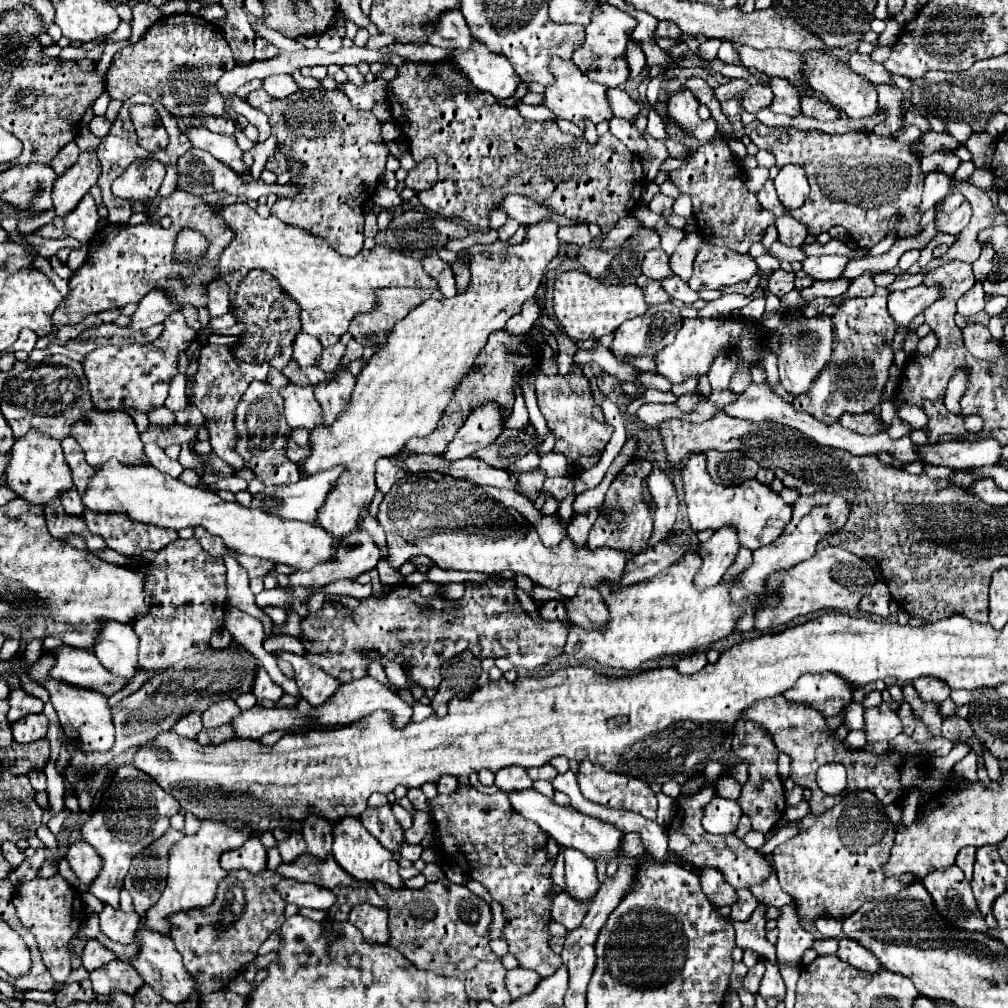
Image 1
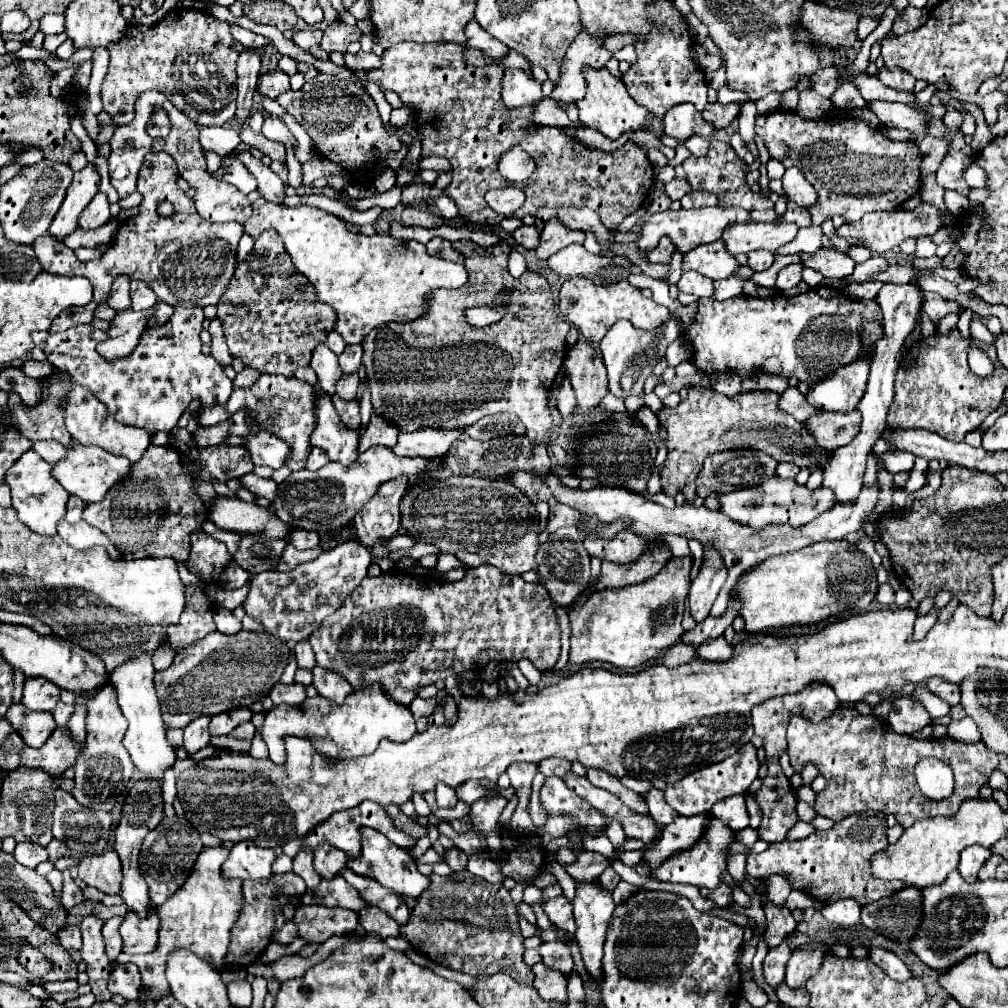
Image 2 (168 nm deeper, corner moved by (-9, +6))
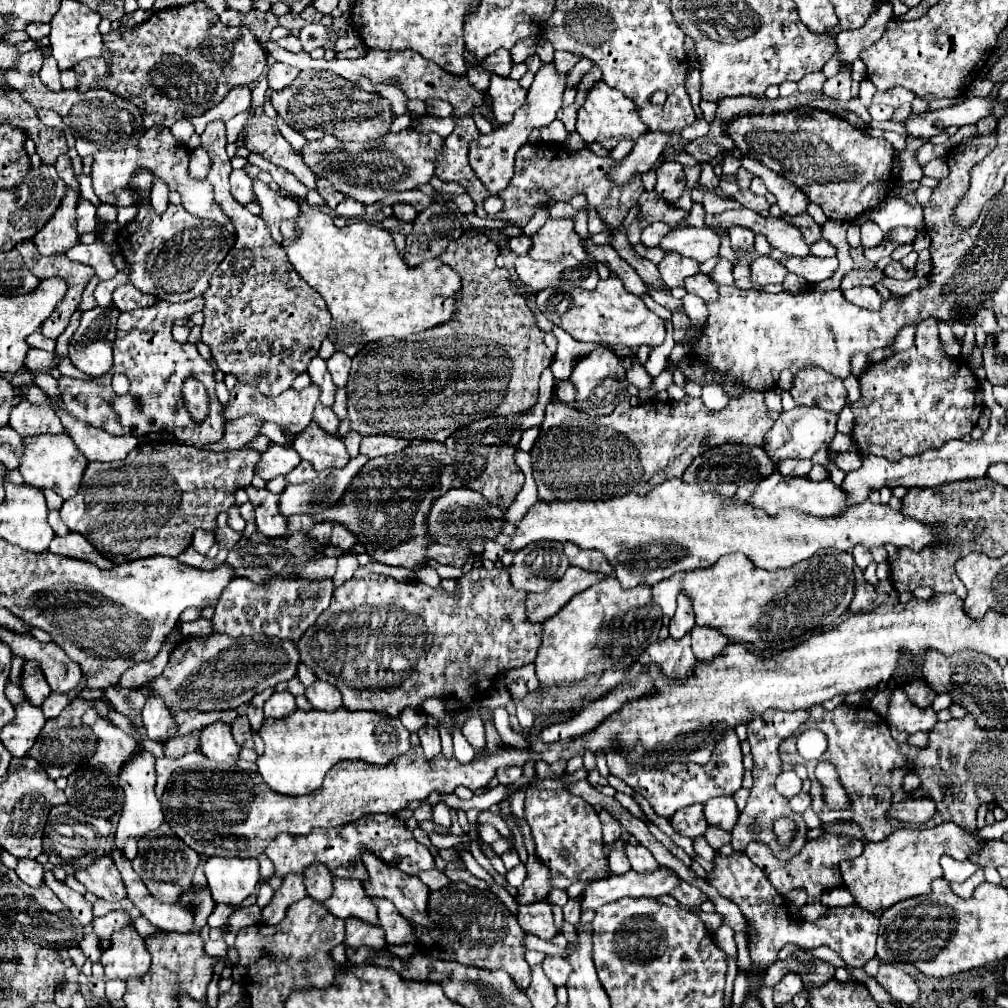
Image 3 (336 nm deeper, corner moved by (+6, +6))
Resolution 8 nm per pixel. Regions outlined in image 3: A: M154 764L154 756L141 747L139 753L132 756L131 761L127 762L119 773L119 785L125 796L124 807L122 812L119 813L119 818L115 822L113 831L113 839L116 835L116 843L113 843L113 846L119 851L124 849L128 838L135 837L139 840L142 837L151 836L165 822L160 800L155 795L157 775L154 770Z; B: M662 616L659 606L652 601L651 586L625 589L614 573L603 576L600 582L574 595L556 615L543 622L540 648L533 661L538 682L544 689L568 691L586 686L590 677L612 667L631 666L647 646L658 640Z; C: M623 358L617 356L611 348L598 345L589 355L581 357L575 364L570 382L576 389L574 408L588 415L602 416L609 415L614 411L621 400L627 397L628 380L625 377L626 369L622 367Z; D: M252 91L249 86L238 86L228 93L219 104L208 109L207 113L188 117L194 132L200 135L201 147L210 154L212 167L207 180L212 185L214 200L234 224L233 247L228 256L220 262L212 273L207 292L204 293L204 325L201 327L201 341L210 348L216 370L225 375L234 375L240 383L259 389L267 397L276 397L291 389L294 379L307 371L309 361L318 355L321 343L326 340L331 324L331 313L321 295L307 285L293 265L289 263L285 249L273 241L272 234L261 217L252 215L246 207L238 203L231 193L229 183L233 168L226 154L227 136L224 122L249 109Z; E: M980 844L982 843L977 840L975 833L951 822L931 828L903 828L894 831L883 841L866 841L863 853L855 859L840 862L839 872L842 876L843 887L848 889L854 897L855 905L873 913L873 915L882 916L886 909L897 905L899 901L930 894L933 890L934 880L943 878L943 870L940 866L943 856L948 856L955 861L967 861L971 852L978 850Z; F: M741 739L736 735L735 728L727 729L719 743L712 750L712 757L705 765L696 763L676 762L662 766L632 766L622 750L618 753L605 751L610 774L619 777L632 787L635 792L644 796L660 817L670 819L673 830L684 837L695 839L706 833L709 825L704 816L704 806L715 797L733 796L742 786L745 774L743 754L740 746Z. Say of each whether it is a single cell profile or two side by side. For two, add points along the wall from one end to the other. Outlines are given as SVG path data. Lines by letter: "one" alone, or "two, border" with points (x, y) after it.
A: one
B: one
C: one
D: two, border (223, 122), (218, 119), (212, 121), (201, 133), (201, 136)
E: one
F: two, border (704, 804), (688, 804), (679, 808), (670, 819)

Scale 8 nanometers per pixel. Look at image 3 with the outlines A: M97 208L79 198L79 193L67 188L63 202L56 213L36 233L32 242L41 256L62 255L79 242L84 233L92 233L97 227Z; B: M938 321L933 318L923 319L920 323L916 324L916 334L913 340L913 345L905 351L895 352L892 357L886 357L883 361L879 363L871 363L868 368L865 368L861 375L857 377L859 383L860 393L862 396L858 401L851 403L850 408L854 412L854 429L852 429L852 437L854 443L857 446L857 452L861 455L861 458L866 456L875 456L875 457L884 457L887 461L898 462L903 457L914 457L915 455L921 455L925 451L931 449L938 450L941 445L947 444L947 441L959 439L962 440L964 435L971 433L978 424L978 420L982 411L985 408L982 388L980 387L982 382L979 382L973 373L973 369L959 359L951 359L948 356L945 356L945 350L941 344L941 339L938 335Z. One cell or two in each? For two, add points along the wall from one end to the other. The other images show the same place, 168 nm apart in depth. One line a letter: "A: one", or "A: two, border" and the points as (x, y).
A: two, border (79, 198), (75, 206), (75, 214), (76, 231), (80, 235)
B: one

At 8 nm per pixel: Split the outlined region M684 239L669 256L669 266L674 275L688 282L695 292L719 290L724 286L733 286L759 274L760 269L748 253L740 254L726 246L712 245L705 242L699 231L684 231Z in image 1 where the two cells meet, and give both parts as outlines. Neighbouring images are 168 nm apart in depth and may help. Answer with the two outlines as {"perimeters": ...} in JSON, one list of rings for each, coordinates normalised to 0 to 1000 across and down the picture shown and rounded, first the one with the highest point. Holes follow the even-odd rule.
{"perimeters":[[[[679,229],[679,237],[664,254],[664,264],[669,273],[683,280],[688,268],[688,257],[698,238],[693,229]]],[[[698,239],[688,257],[683,283],[689,290],[727,284],[753,272],[748,259],[742,251],[734,252]]]]}

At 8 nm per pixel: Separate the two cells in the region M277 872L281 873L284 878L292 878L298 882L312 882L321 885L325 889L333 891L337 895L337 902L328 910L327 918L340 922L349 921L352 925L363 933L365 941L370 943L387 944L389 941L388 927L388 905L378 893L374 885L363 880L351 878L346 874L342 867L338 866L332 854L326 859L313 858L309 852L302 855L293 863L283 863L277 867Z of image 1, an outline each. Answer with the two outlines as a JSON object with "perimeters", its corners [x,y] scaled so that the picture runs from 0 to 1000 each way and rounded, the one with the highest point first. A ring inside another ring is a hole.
{"perimeters":[[[[307,845],[300,848],[296,853],[292,853],[291,856],[281,856],[275,860],[275,865],[279,866],[282,871],[290,871],[296,873],[296,875],[310,875],[313,878],[318,878],[322,882],[330,884],[334,888],[334,895],[325,903],[324,911],[328,911],[337,915],[346,914],[346,906],[349,900],[355,897],[364,896],[370,900],[376,900],[377,902],[384,903],[385,898],[383,893],[381,893],[375,886],[371,878],[360,873],[348,871],[347,868],[343,867],[343,864],[339,860],[335,859],[332,855],[329,847],[323,852],[311,851]]],[[[360,896],[349,900],[346,915],[360,926],[362,934],[384,937],[386,934],[385,903]]]]}

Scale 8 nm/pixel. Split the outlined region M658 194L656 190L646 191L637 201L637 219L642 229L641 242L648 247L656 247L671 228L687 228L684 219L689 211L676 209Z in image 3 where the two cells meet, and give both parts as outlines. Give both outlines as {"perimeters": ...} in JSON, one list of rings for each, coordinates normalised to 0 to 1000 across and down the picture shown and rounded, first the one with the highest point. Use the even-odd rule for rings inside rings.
{"perimeters":[[[[639,188],[632,199],[632,217],[635,220],[635,227],[640,227],[647,220],[659,220],[665,223],[666,226],[684,225],[679,221],[684,209],[671,207],[665,202],[658,195],[651,192],[651,188]]],[[[647,220],[637,228],[636,240],[643,245],[651,245],[661,232],[666,229],[665,223],[659,220]]]]}

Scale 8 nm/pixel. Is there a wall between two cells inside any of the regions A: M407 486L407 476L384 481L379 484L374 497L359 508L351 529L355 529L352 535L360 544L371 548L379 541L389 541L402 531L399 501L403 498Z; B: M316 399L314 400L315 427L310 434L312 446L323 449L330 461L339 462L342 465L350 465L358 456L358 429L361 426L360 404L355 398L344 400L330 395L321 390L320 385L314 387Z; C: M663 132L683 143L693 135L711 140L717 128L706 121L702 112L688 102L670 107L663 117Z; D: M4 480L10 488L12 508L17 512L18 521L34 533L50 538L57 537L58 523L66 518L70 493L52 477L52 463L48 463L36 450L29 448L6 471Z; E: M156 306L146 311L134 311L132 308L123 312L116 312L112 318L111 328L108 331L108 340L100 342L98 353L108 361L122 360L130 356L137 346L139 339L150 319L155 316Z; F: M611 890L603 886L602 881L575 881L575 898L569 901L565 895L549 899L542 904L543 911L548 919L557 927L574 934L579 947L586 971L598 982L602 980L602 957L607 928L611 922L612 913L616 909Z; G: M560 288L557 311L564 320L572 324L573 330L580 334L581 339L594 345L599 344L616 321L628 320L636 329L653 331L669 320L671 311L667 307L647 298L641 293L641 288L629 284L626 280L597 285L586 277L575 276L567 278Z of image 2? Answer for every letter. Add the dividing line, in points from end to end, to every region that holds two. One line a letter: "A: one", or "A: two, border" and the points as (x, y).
A: one
B: two, border (332, 398), (332, 405), (338, 417), (349, 428), (357, 430)
C: one
D: one
E: one
F: two, border (572, 902), (571, 912), (575, 924), (574, 933)
G: one

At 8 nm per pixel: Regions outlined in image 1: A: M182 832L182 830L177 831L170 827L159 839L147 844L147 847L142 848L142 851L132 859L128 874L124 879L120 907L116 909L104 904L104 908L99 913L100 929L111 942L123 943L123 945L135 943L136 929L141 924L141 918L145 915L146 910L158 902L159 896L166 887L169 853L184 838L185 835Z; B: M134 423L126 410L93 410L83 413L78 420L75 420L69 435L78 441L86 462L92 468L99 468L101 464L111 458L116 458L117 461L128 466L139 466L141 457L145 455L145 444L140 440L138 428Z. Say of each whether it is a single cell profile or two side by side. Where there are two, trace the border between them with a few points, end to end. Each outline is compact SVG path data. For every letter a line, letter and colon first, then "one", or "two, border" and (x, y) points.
A: two, border (123, 890), (130, 895), (134, 909), (140, 918)
B: one

